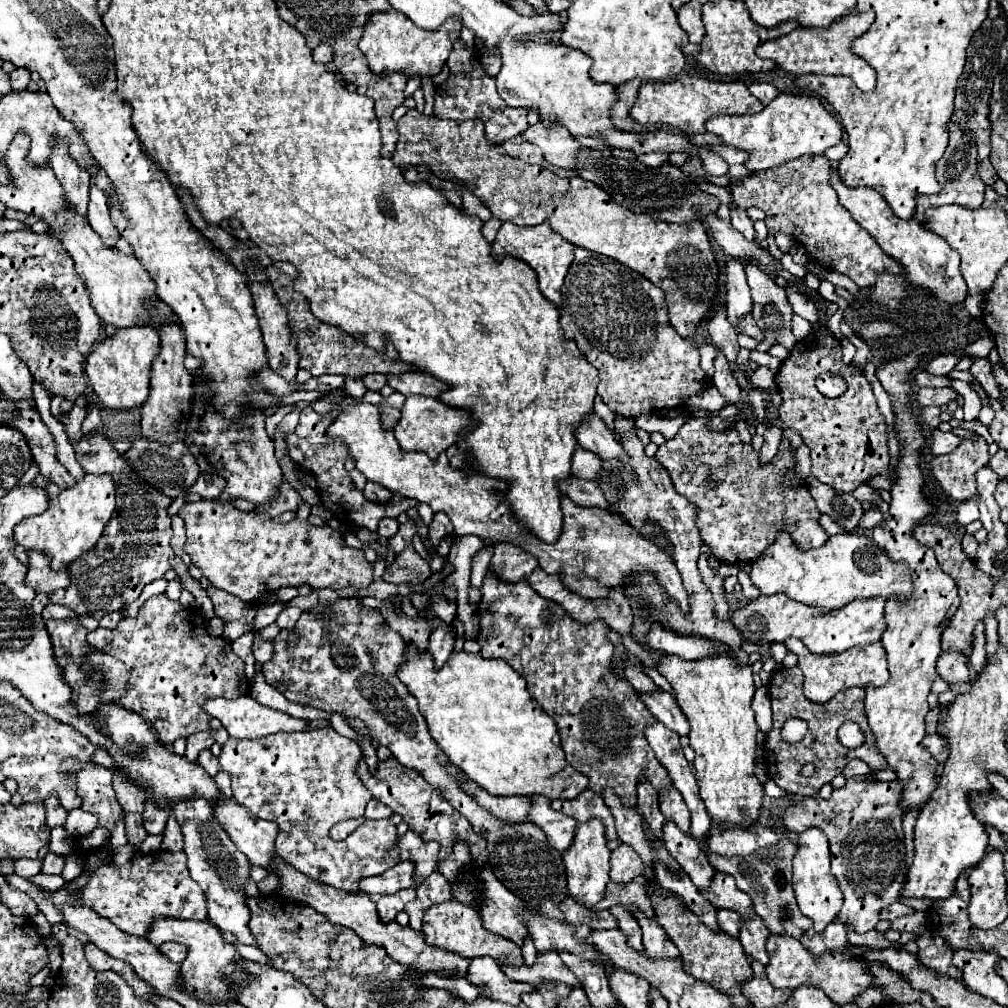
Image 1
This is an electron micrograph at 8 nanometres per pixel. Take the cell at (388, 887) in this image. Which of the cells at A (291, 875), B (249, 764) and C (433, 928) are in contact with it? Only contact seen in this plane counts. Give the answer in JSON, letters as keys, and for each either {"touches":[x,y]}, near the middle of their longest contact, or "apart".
{"A":{"touches":[366,893]},"B":{"touches":[374,875]},"C":"apart"}

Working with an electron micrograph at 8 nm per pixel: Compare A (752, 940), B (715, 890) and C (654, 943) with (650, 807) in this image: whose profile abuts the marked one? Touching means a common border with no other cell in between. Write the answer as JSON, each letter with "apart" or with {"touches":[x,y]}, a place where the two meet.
{"A":"apart","B":"apart","C":"apart"}

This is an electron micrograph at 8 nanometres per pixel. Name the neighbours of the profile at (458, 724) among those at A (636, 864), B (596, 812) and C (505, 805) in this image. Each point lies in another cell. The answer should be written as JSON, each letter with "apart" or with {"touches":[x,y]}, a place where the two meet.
{"A":"apart","B":{"touches":[571,798]},"C":{"touches":[488,791]}}

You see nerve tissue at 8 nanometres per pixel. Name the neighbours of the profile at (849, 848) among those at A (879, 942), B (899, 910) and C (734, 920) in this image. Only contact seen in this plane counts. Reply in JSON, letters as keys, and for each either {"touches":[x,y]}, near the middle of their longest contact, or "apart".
{"A":{"touches":[859,932]},"B":{"touches":[885,906]},"C":"apart"}

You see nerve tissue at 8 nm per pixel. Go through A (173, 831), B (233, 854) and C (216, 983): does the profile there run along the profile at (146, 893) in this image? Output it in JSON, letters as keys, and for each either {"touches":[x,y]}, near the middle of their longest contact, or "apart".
{"A":{"touches":[171,850]},"B":{"touches":[197,883]},"C":{"touches":[172,917]}}

